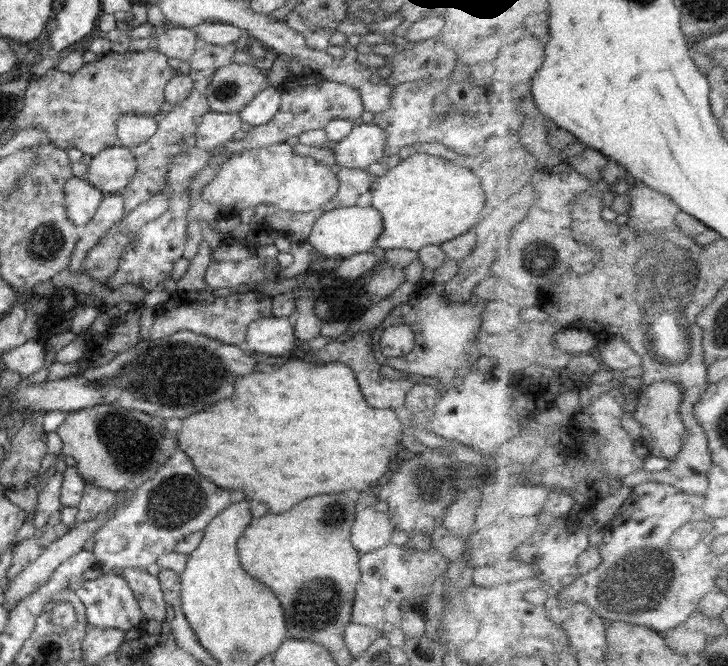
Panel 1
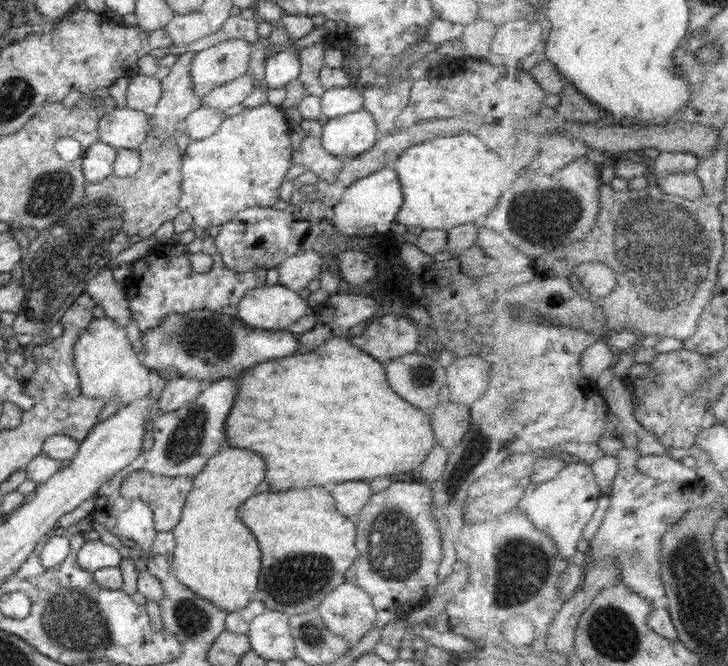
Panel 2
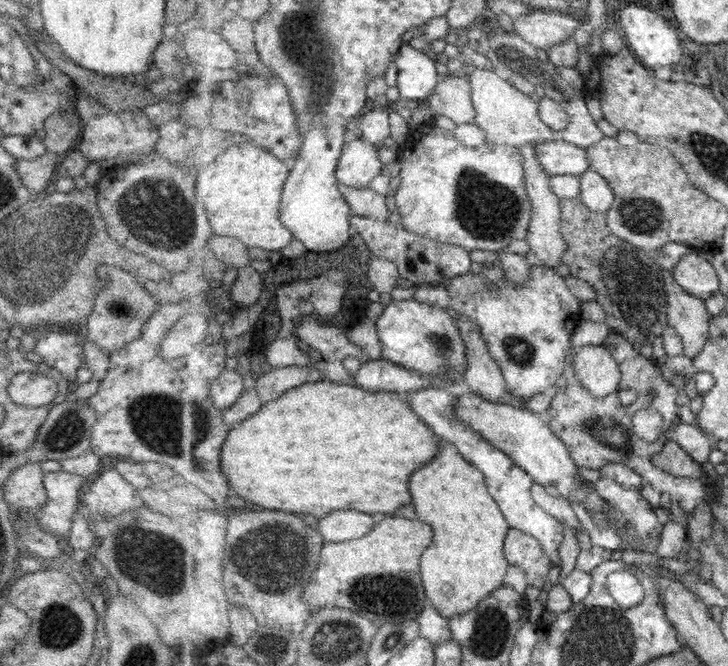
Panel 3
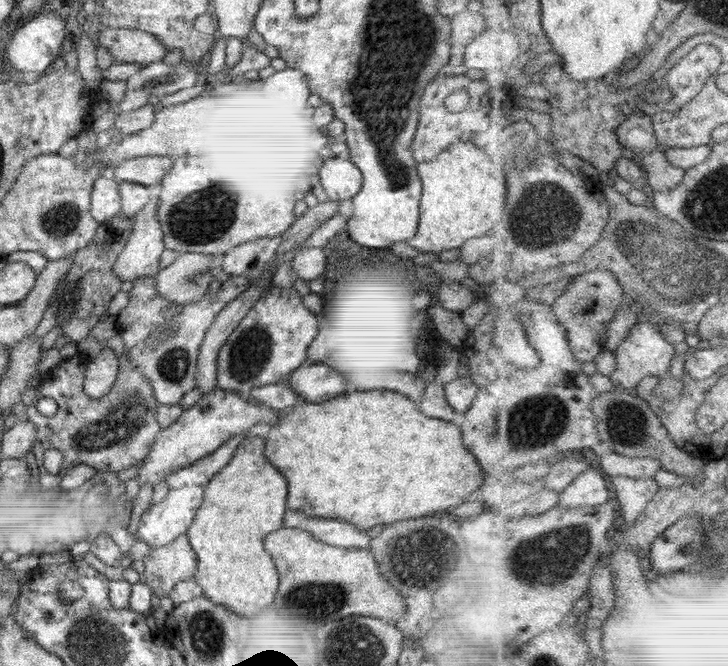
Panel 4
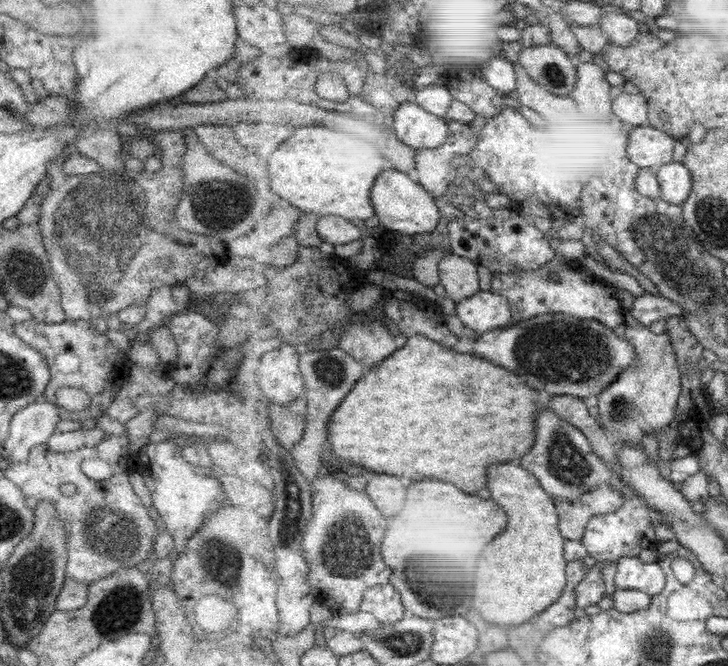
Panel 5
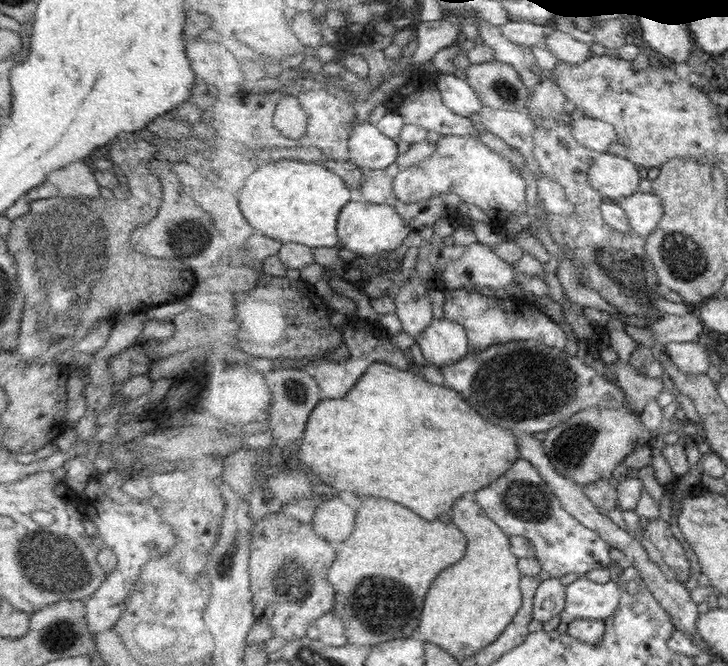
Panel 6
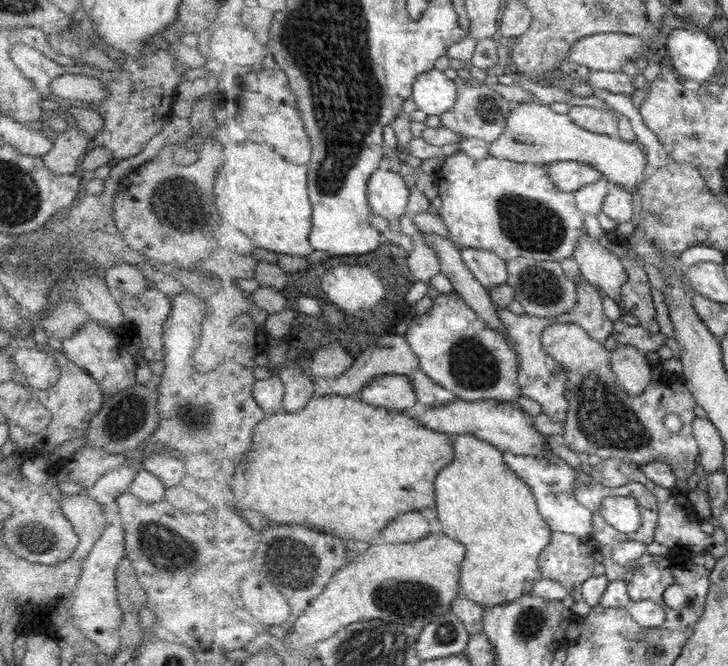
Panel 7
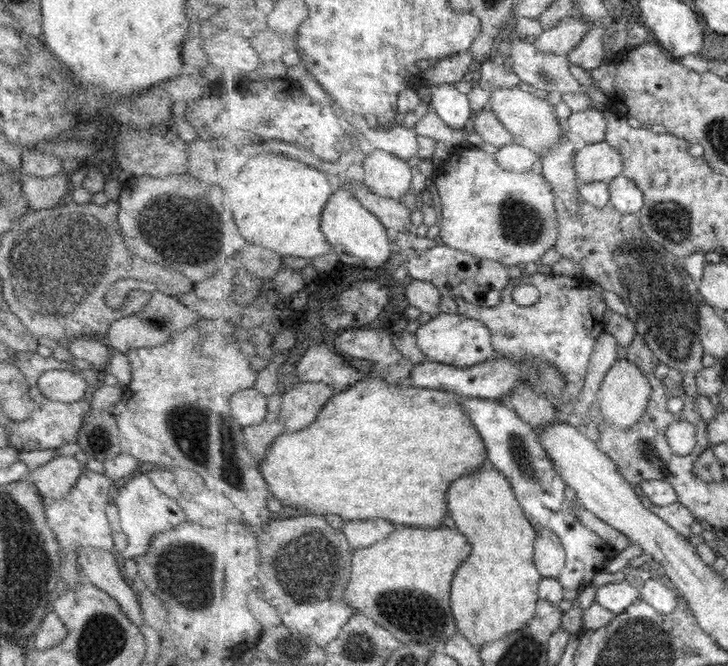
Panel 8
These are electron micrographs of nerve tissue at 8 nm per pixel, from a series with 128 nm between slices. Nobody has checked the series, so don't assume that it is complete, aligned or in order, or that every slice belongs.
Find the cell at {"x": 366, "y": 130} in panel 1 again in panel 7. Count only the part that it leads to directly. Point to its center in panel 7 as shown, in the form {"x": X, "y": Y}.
{"x": 389, "y": 195}

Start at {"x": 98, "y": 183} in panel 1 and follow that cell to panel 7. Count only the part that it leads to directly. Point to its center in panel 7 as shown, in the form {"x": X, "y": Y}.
{"x": 570, "y": 176}

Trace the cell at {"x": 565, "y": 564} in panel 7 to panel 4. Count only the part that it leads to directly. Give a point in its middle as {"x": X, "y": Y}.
{"x": 174, "y": 563}

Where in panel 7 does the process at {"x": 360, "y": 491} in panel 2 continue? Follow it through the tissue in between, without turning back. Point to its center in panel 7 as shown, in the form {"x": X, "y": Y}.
{"x": 411, "y": 528}

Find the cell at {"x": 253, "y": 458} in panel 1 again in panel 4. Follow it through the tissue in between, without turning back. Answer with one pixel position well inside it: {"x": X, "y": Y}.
{"x": 368, "y": 459}

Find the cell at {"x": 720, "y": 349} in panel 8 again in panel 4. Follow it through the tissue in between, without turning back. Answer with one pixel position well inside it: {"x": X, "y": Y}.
{"x": 19, "y": 319}

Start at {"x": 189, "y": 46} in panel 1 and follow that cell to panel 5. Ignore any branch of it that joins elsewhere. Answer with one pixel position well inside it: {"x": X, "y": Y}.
{"x": 623, "y": 31}

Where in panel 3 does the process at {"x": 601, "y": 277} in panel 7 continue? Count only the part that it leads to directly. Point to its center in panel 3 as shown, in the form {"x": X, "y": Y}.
{"x": 549, "y": 245}

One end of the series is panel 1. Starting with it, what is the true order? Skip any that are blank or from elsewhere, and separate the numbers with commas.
1, 6, 5, 2, 8, 3, 4, 7

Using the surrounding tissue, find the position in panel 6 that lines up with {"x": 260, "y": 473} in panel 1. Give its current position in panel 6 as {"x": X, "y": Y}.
{"x": 448, "y": 481}

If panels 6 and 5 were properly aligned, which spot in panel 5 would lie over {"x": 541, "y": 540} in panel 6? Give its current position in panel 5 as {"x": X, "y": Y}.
{"x": 589, "y": 516}

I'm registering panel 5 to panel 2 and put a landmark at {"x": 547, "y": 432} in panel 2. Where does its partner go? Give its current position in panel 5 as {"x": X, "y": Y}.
{"x": 199, "y": 414}

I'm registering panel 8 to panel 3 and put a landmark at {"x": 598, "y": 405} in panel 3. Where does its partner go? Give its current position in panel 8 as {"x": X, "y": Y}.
{"x": 629, "y": 417}

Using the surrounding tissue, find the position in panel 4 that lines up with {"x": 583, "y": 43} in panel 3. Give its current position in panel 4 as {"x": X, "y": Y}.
{"x": 111, "y": 48}

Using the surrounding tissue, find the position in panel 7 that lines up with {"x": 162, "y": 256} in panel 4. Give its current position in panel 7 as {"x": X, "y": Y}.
{"x": 568, "y": 263}

